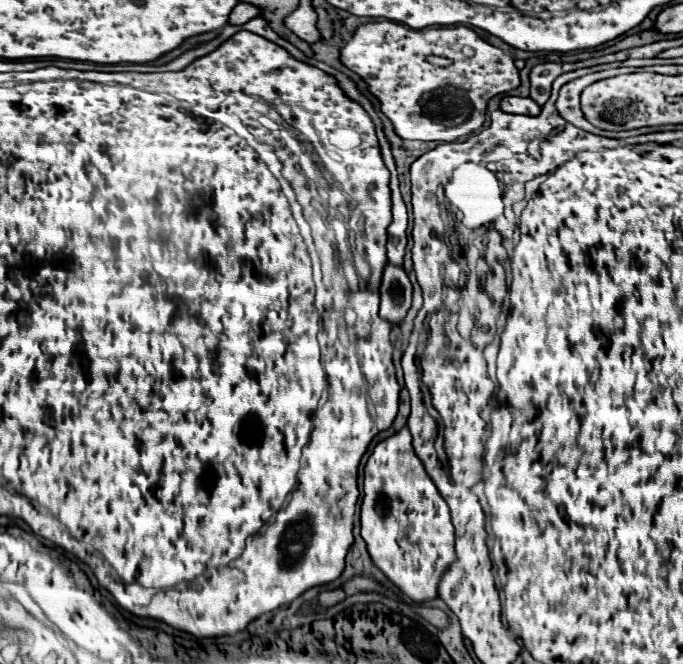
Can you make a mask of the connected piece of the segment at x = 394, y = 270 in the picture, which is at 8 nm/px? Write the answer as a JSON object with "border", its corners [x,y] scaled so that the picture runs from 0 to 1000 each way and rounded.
{"border":[[[570,396],[561,408],[558,423],[558,465],[555,465],[558,480],[575,489],[587,486],[602,462],[602,444],[605,432],[590,402],[578,402]]]}

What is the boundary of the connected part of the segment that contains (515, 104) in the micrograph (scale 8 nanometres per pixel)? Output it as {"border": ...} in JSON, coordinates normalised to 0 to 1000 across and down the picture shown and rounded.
{"border":[[[736,146],[734,167],[754,170],[754,173],[789,173],[792,161],[777,146]]]}

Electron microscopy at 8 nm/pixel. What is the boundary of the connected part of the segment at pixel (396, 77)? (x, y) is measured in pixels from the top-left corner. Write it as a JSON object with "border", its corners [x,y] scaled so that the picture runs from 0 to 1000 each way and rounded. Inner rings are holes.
{"border":[[[552,27],[549,35],[523,41],[517,59],[502,74],[502,95],[537,122],[540,137],[558,152],[558,167],[575,182],[581,203],[590,209],[669,212],[672,206],[704,194],[713,164],[707,146],[722,146],[760,131],[760,107],[751,98],[751,86],[707,62],[694,44],[682,38],[628,39],[608,47],[587,35]],[[625,83],[657,86],[663,95],[657,101],[640,101],[622,92]]]}

